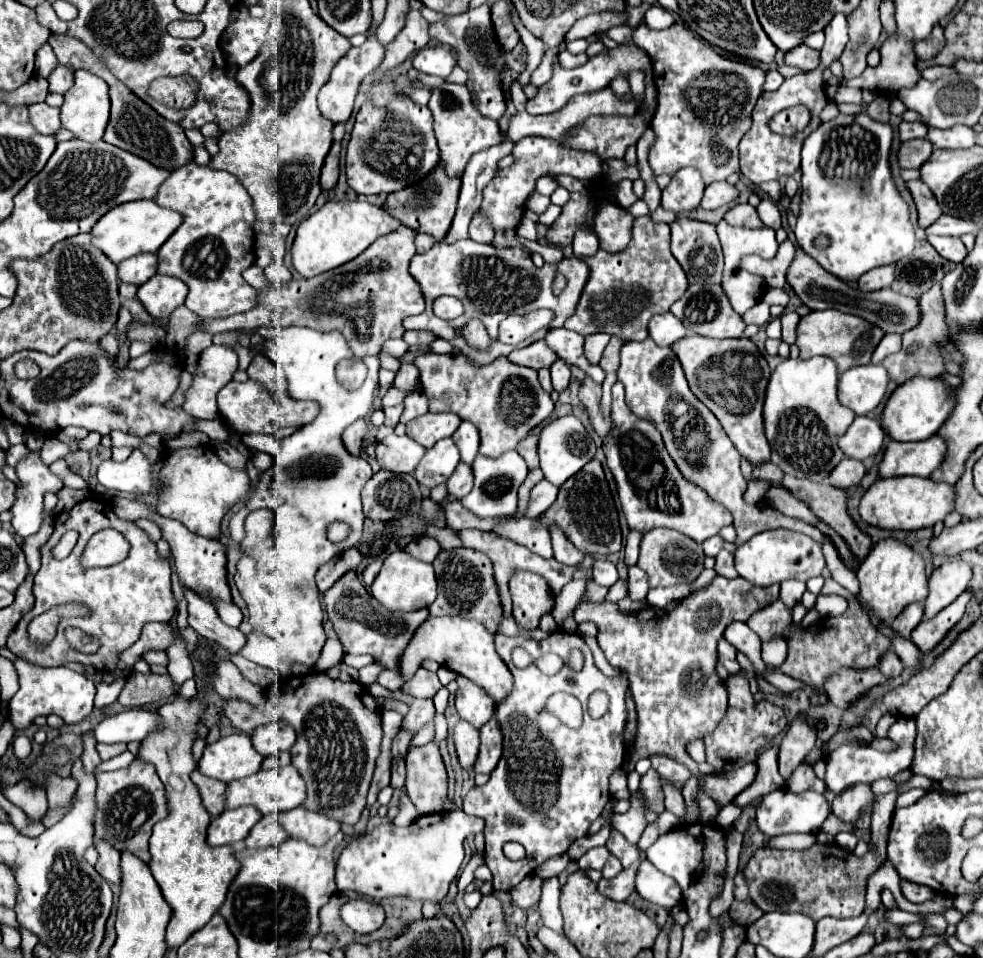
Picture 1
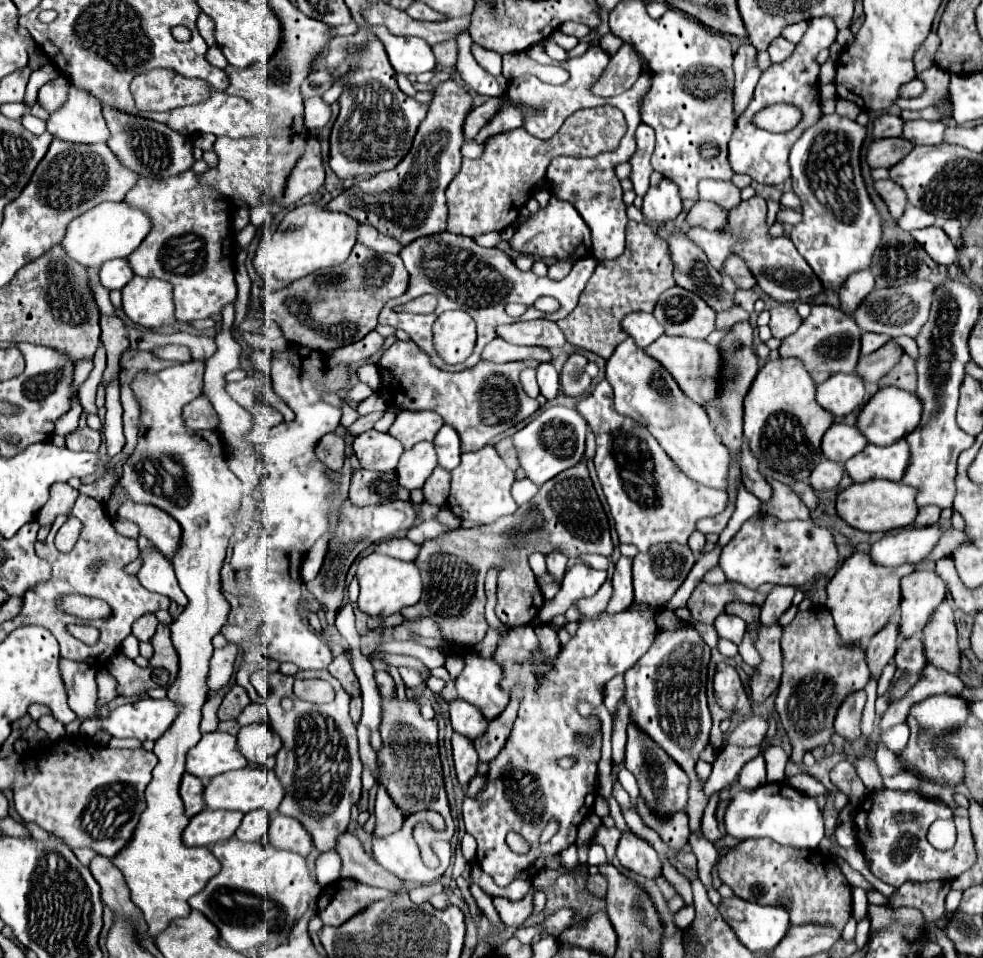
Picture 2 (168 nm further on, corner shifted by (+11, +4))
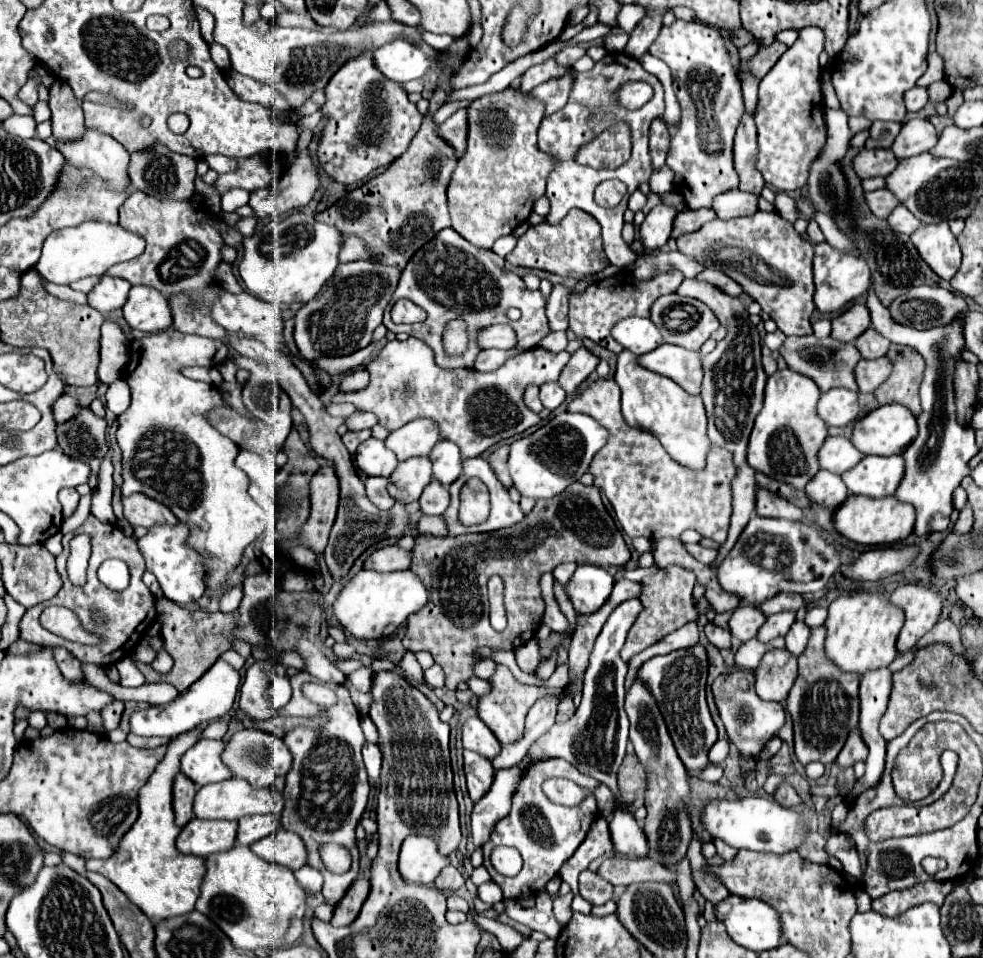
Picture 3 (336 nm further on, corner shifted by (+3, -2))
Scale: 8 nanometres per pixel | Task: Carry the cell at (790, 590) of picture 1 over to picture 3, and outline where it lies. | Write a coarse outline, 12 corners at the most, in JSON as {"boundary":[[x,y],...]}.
{"boundary":[[791,611],[769,615],[757,633],[763,643],[785,637],[795,623]]}

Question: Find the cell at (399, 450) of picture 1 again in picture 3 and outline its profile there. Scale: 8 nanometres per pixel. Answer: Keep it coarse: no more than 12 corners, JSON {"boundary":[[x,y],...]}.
{"boundary":[[381,439],[359,445],[355,463],[369,477],[389,477],[399,461]]}

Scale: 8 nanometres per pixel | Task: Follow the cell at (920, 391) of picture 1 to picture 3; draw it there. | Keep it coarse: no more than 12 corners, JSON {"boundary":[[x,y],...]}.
{"boundary":[[891,403],[855,423],[865,455],[893,455],[917,437],[917,417]]}

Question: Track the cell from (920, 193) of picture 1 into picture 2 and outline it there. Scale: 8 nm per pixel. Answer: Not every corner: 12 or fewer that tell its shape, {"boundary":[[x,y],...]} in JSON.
{"boundary":[[889,179],[873,187],[887,203],[891,217],[905,211],[905,191]]}

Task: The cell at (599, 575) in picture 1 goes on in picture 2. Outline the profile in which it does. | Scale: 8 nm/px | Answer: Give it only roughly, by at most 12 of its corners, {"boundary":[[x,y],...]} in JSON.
{"boundary":[[573,565],[563,587],[545,600],[538,617],[549,624],[575,599],[591,597],[607,573]]}

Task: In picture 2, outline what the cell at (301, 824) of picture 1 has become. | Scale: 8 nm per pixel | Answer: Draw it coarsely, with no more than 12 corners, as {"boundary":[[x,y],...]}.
{"boundary":[[271,815],[269,843],[307,857],[313,849],[301,823]]}

